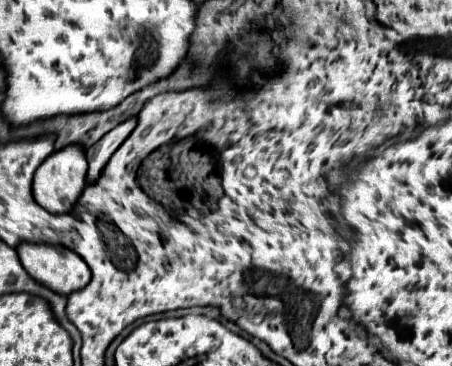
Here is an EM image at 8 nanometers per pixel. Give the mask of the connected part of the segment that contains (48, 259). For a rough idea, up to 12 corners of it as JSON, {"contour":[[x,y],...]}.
{"contour":[[16,248],[26,272],[56,294],[90,282],[90,268],[66,248]]}

